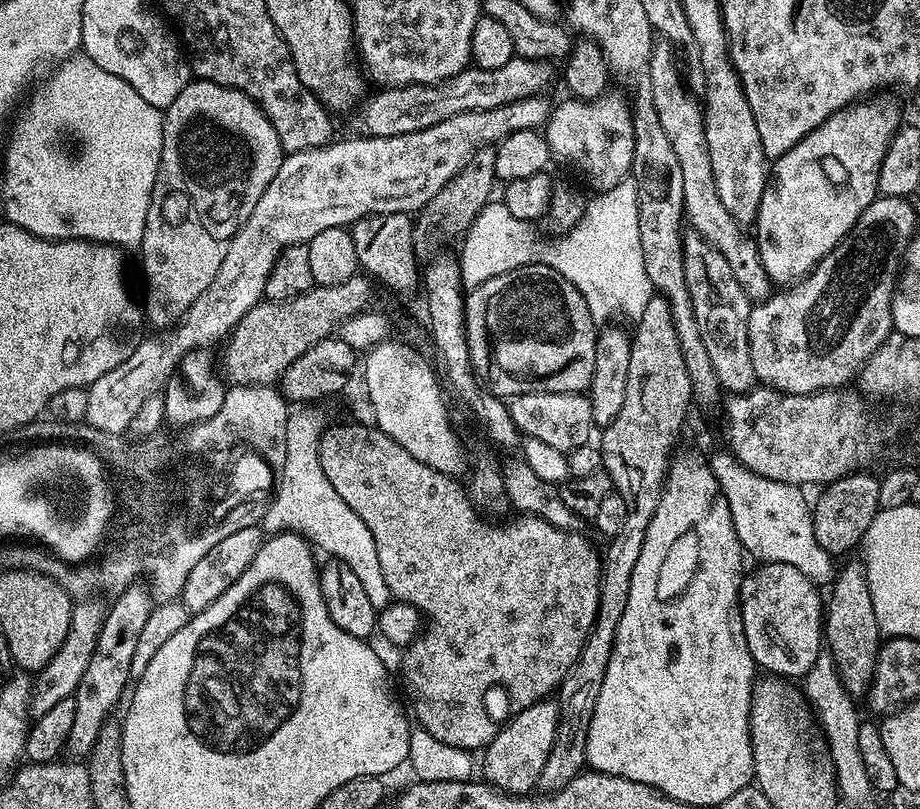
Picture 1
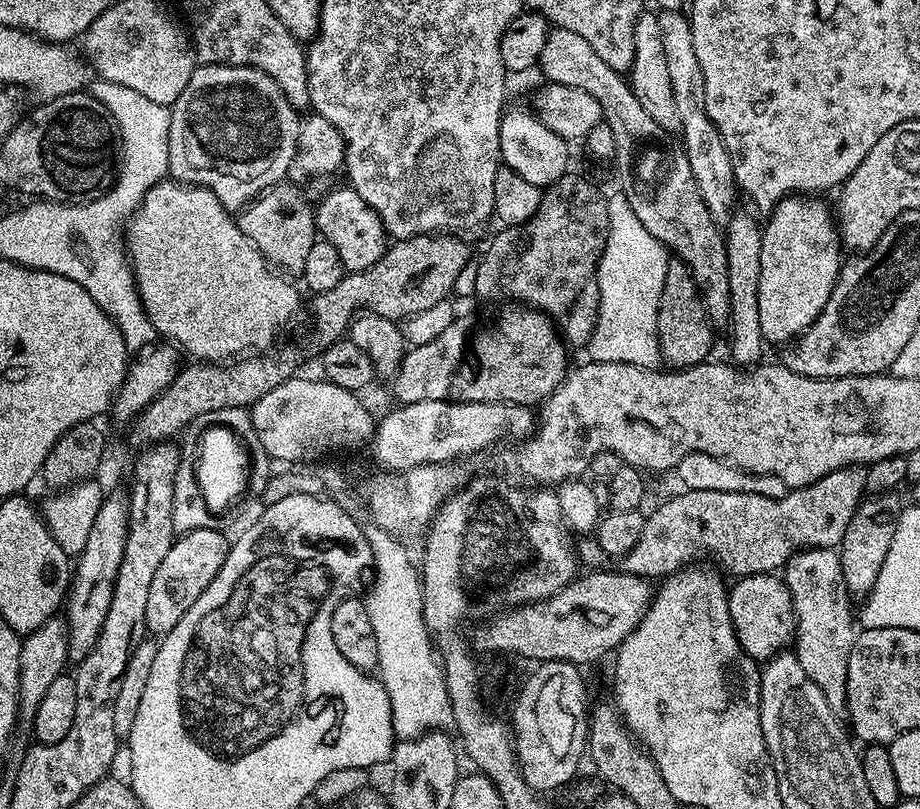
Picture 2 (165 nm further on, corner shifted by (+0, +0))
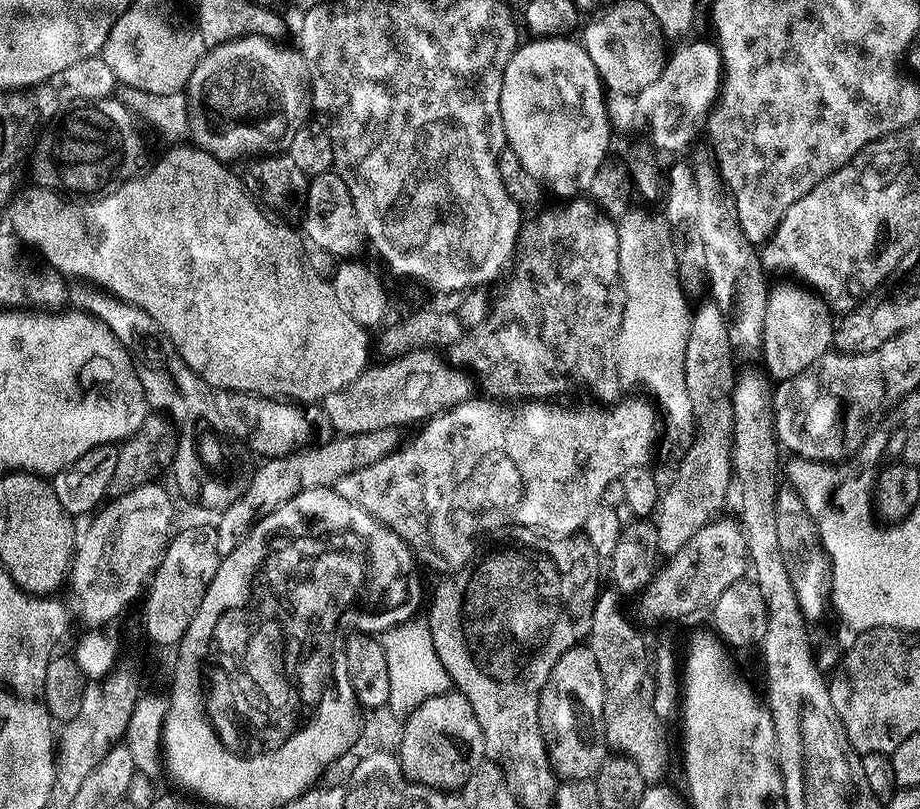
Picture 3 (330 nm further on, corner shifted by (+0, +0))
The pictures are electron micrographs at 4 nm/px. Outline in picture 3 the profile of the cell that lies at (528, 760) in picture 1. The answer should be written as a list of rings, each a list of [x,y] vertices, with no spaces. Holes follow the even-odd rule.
[[[577,646],[566,650],[562,658],[550,670],[550,678],[546,678],[546,686],[542,686],[542,694],[538,702],[538,722],[542,730],[544,745],[548,751],[548,761],[552,770],[561,781],[590,780],[596,771],[604,765],[606,745],[603,732],[602,714],[602,674],[598,674],[598,662],[594,662],[594,654],[587,646]]]

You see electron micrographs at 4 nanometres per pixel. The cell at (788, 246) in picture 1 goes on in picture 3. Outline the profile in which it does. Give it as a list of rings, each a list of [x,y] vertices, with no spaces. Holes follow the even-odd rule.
[[[788,283],[792,284],[780,284],[769,294],[768,305],[765,306],[764,312],[762,311],[762,327],[758,333],[760,356],[764,359],[763,371],[776,382],[783,382],[802,374],[802,370],[806,370],[818,360],[813,293],[799,283]]]

